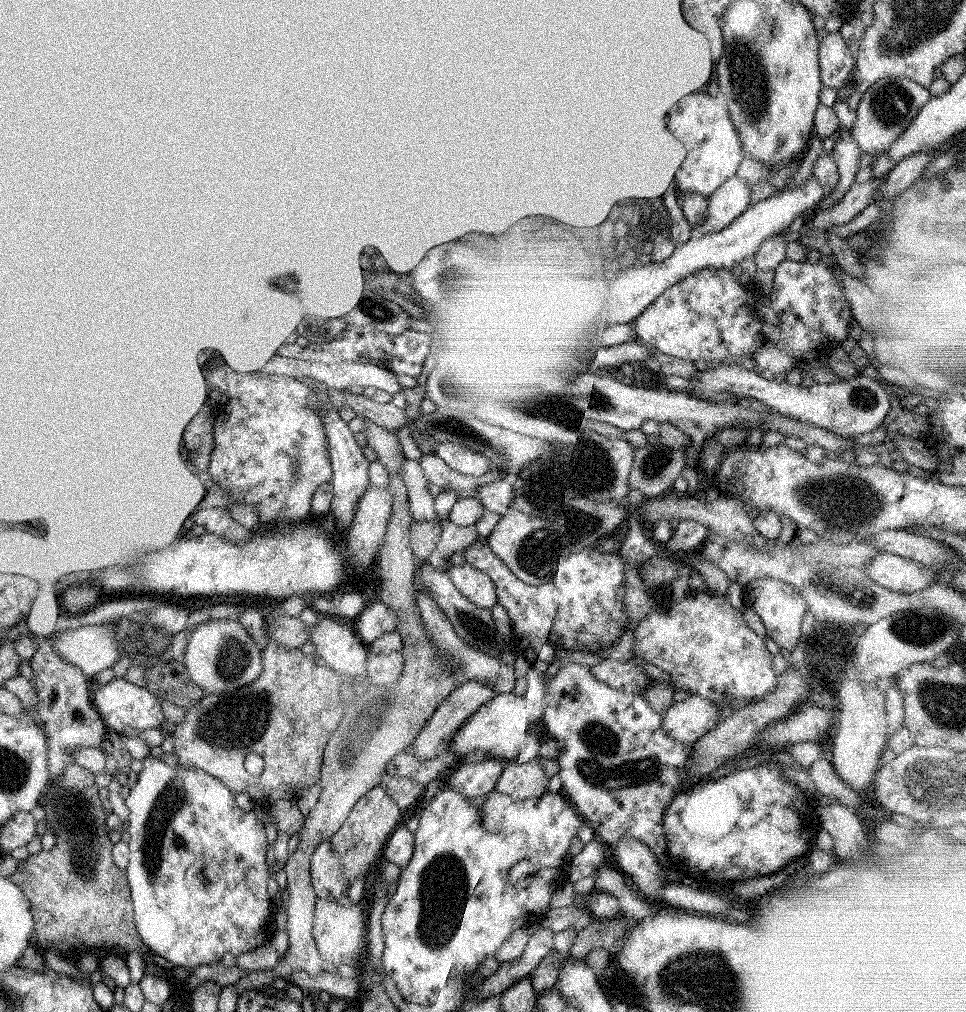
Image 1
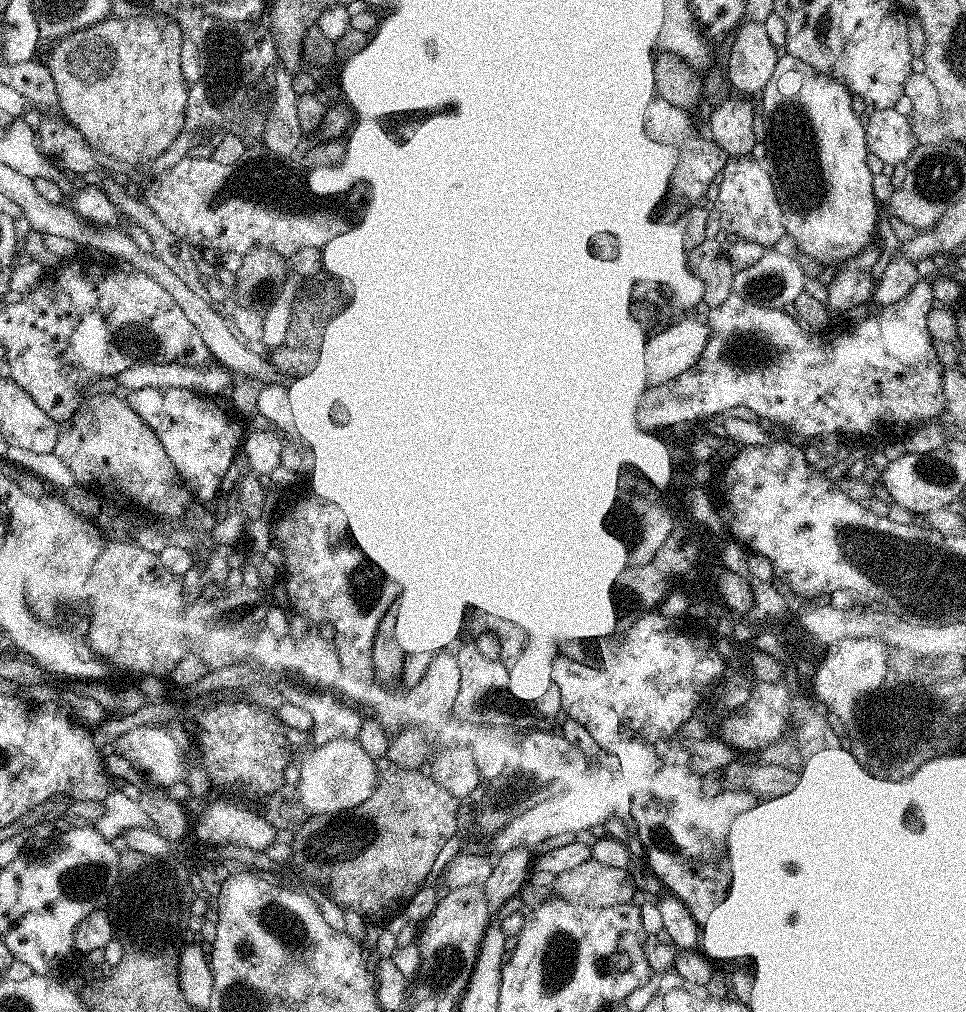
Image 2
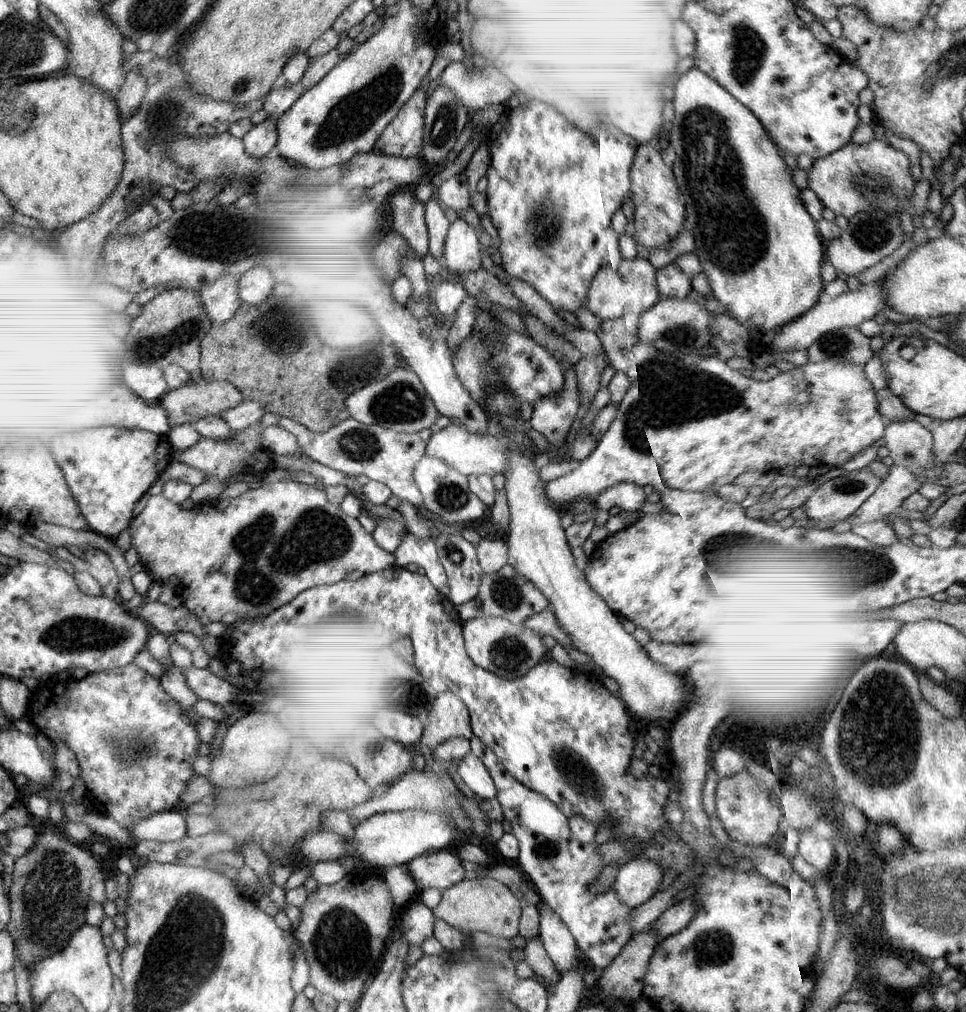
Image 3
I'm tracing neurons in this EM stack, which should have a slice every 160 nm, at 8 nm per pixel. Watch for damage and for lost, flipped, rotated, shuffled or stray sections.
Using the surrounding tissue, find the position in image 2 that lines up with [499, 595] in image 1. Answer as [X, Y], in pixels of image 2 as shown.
[563, 686]

